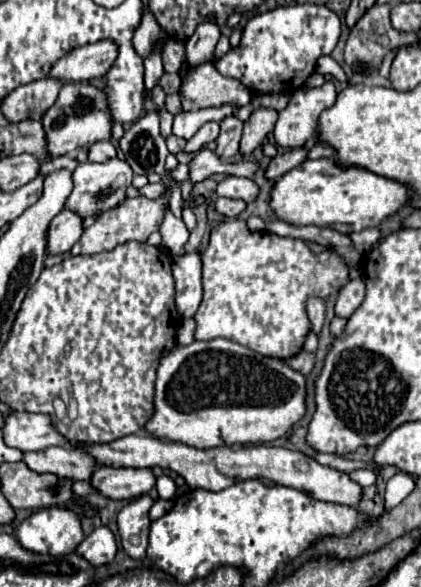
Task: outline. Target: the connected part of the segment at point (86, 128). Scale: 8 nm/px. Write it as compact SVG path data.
M68 82L60 88L60 94L54 106L48 110L48 114L44 114L42 126L46 134L48 160L66 156L80 146L106 140L110 138L110 126L112 126L112 118L106 108L106 94L100 88L86 82Z

